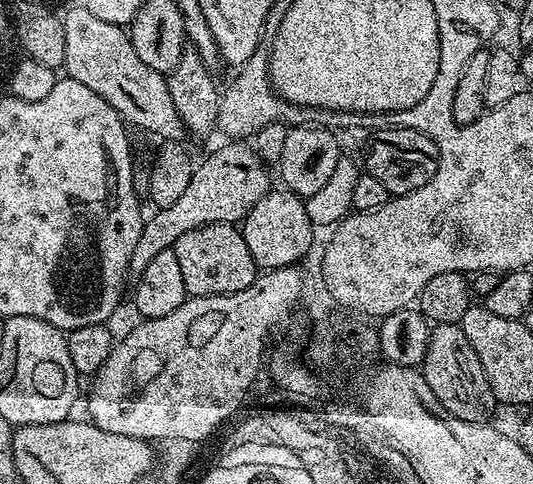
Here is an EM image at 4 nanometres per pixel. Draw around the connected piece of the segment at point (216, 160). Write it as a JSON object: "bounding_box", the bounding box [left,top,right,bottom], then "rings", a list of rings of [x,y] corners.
{"bounding_box":[129,141,271,273],"rings":[[[226,141],[219,151],[214,151],[202,164],[193,168],[191,180],[170,207],[157,208],[154,216],[147,218],[142,225],[142,236],[136,241],[136,249],[130,258],[129,270],[141,273],[144,265],[156,257],[156,253],[164,253],[173,248],[174,242],[184,233],[197,227],[213,223],[241,224],[246,215],[271,190],[270,175],[267,164],[259,155],[242,141]]]}

